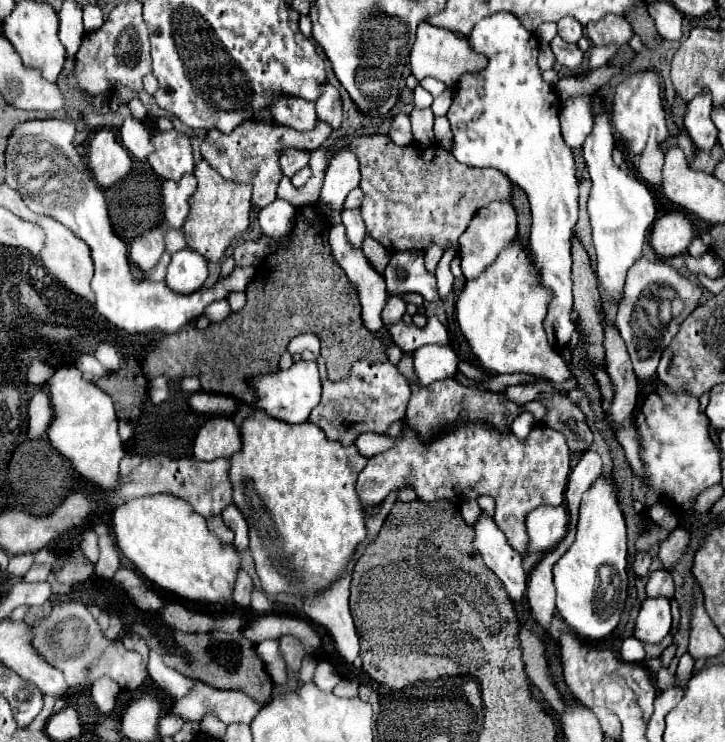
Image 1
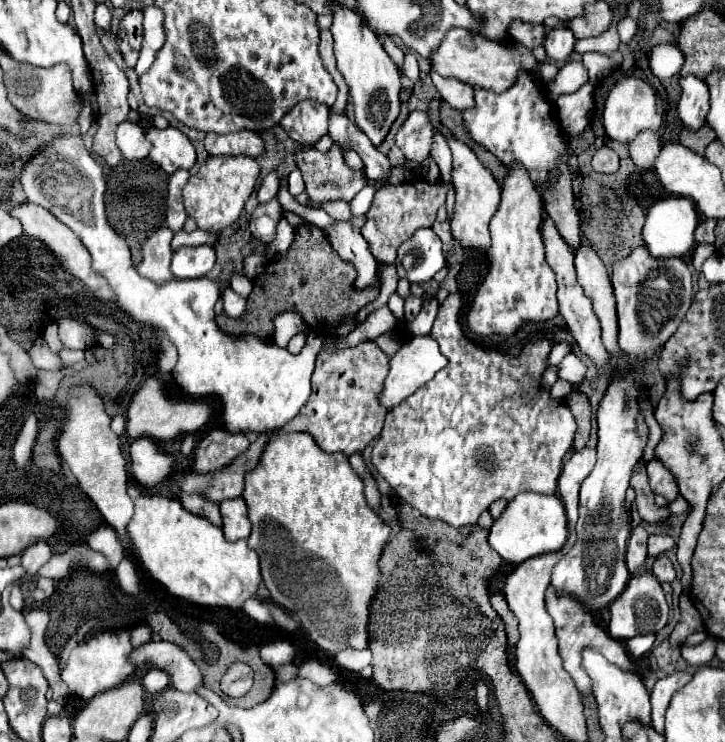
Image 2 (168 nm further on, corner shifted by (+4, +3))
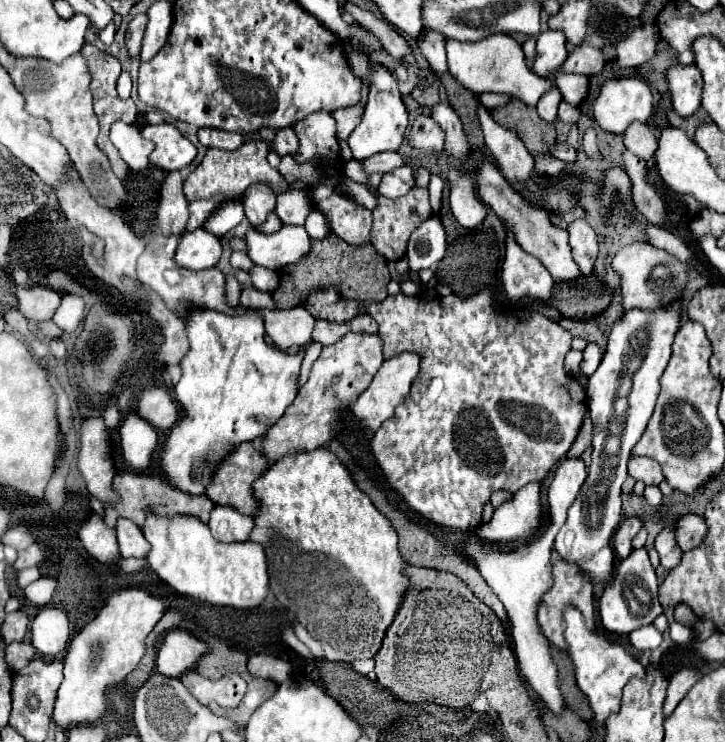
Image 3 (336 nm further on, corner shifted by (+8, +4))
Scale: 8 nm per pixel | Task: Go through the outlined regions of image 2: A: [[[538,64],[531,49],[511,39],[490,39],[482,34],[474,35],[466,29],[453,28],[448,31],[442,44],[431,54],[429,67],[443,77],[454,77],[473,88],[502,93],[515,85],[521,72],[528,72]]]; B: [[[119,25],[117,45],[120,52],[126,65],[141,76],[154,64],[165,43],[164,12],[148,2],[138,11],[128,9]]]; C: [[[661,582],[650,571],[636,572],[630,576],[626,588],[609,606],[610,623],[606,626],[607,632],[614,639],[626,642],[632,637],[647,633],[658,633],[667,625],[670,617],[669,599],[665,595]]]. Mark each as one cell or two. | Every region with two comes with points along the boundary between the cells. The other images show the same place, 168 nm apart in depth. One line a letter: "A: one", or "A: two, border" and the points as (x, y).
A: one
B: two, border (142, 8), (142, 42), (133, 68)
C: one

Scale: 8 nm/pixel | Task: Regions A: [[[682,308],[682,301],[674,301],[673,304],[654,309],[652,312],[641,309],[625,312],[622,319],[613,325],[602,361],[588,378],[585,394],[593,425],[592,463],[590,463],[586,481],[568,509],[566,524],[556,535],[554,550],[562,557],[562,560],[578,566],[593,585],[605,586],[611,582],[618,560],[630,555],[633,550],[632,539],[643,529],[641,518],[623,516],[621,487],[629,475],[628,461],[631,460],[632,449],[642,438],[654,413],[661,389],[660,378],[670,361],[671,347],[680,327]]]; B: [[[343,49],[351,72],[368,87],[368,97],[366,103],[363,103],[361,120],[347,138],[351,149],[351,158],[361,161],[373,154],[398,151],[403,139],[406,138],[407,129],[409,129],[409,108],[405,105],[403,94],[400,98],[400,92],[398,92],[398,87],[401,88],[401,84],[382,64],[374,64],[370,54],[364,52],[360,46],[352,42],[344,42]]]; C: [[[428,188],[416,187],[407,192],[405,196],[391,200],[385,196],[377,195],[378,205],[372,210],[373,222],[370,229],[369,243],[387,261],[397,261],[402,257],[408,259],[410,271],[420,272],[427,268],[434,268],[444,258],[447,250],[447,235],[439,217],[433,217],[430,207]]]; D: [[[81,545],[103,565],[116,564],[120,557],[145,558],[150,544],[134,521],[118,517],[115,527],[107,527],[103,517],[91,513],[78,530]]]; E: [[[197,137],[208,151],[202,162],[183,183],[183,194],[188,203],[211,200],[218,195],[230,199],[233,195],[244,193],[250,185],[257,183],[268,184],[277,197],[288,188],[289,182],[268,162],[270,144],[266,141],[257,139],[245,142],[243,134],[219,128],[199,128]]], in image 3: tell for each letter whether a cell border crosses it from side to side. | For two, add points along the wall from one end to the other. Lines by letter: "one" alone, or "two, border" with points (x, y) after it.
A: two, border (623, 516), (615, 529), (612, 539), (613, 551), (618, 559)
B: one
C: two, border (432, 217), (426, 219), (409, 236), (404, 252), (405, 255)
D: two, border (114, 528), (116, 542), (120, 556)
E: two, border (245, 142), (233, 150), (220, 149), (218, 147), (210, 147), (208, 149)

